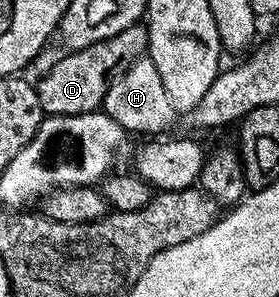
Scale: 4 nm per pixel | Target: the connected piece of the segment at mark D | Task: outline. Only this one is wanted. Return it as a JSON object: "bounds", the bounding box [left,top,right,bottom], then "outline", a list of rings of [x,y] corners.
{"bounds":[36,25,149,115],"outline":[[[138,25],[123,29],[115,37],[107,41],[99,41],[95,45],[87,45],[82,51],[69,51],[42,77],[36,80],[37,96],[42,112],[50,115],[78,115],[91,113],[104,104],[107,89],[136,59],[142,58],[149,49],[148,26]]]}

